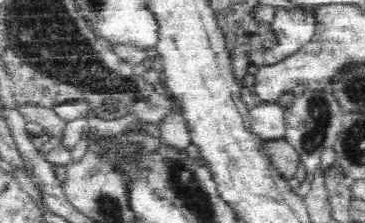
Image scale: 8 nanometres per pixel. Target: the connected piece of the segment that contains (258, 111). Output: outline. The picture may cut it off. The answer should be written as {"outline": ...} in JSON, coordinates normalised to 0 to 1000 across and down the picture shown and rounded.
{"outline":[[[715,457],[682,493],[693,587],[723,632],[770,623],[784,601],[778,493],[753,457]]]}

